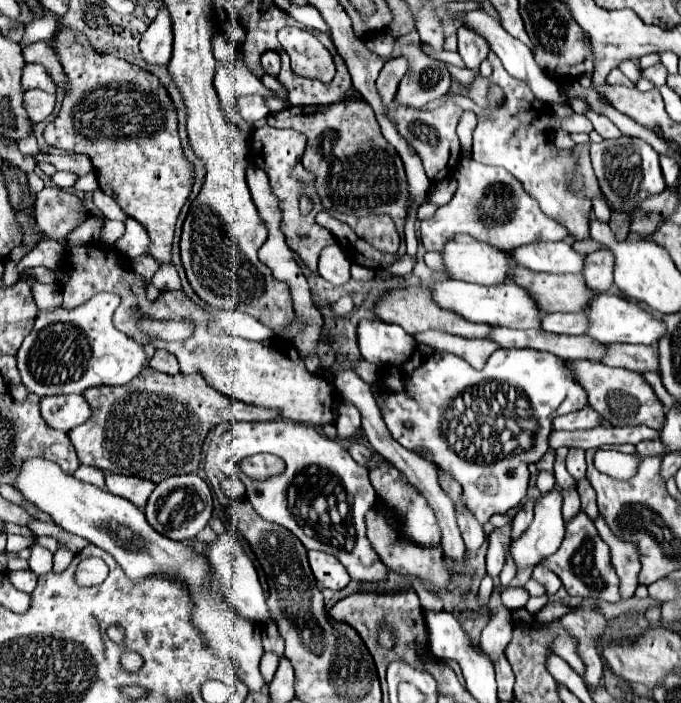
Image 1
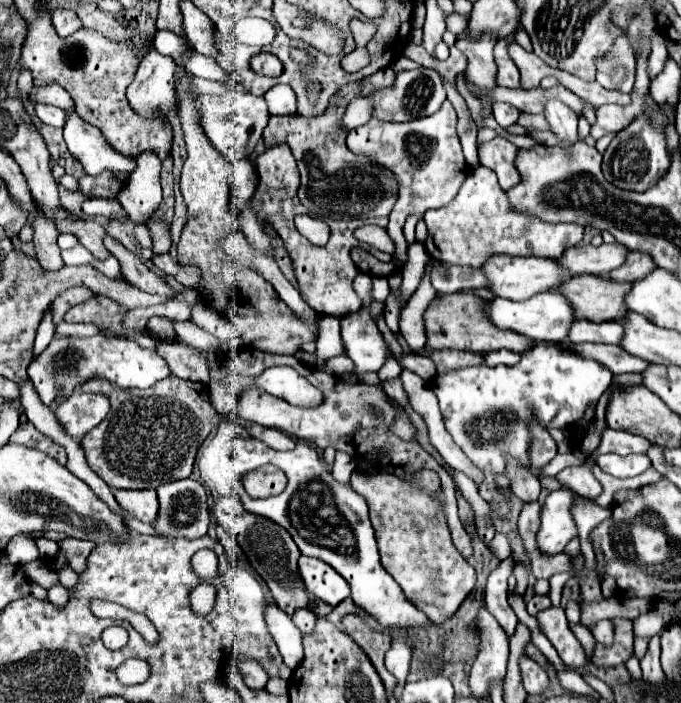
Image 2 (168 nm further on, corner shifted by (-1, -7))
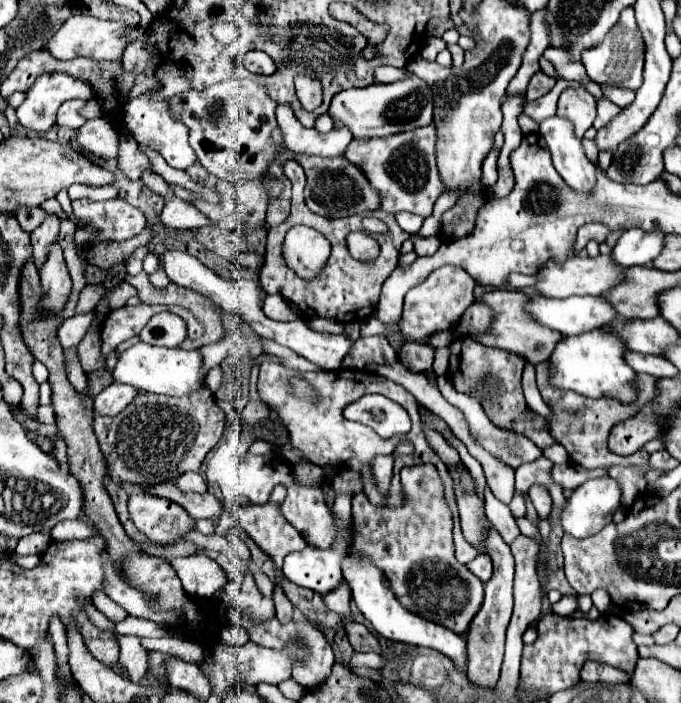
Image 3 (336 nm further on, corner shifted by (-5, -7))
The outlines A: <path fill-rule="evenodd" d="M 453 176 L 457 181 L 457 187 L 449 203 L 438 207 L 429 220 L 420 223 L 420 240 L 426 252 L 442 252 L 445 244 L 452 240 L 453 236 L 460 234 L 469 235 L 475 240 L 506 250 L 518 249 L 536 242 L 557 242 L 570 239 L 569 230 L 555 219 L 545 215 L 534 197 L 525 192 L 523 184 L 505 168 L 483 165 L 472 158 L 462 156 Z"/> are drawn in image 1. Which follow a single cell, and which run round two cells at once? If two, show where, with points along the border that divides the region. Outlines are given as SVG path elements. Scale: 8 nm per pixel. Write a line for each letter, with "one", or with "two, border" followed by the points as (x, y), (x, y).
A: one

